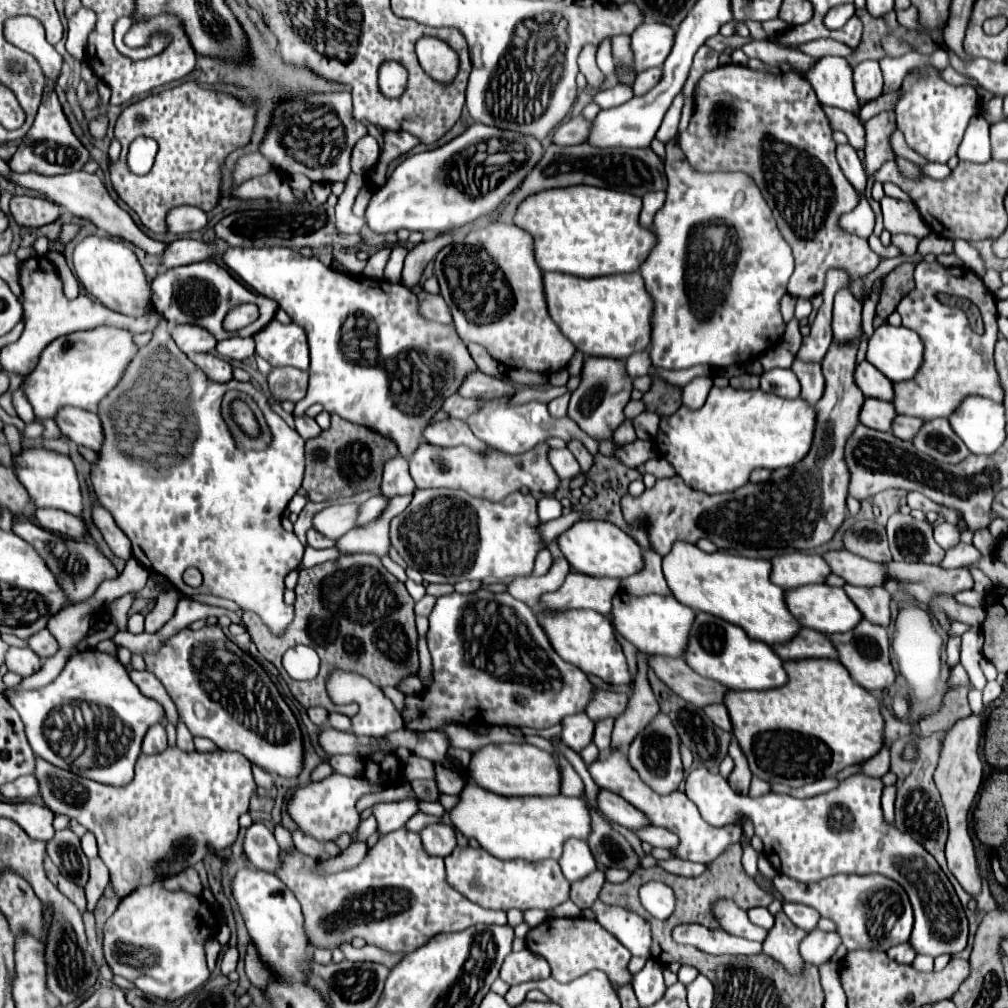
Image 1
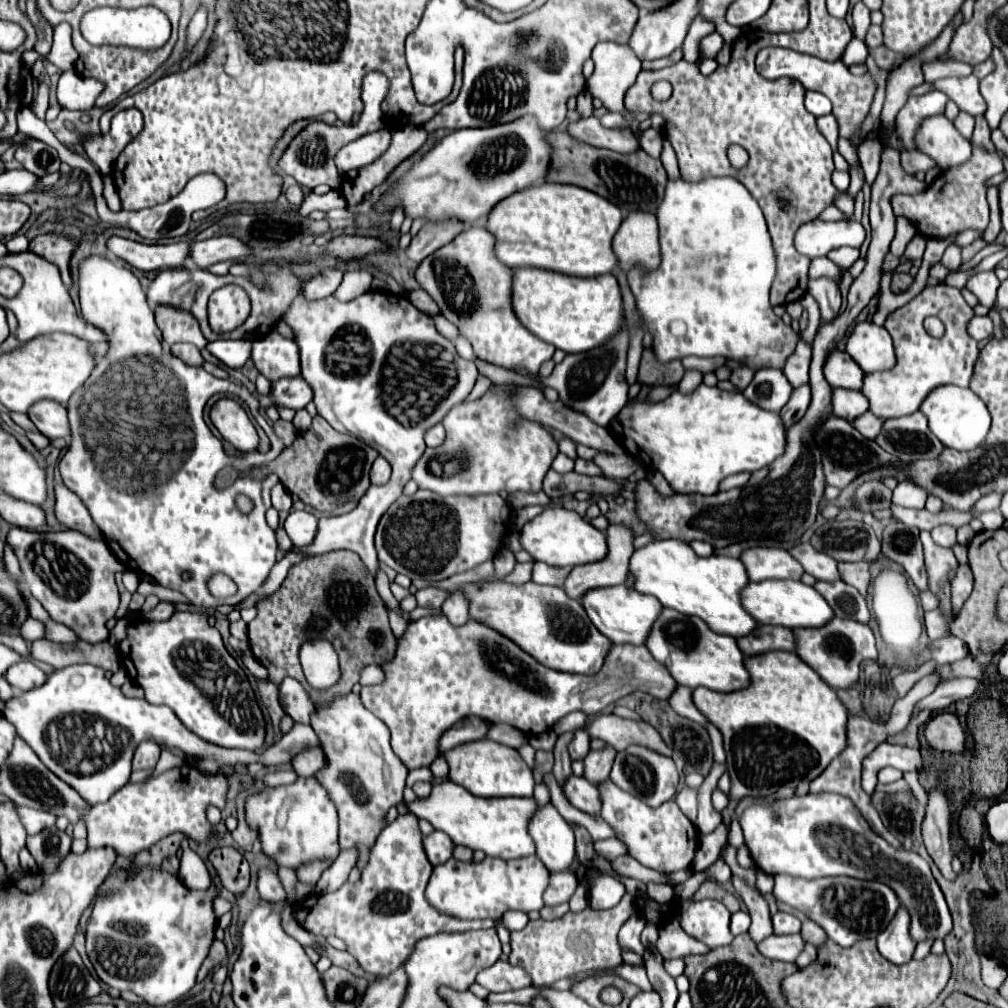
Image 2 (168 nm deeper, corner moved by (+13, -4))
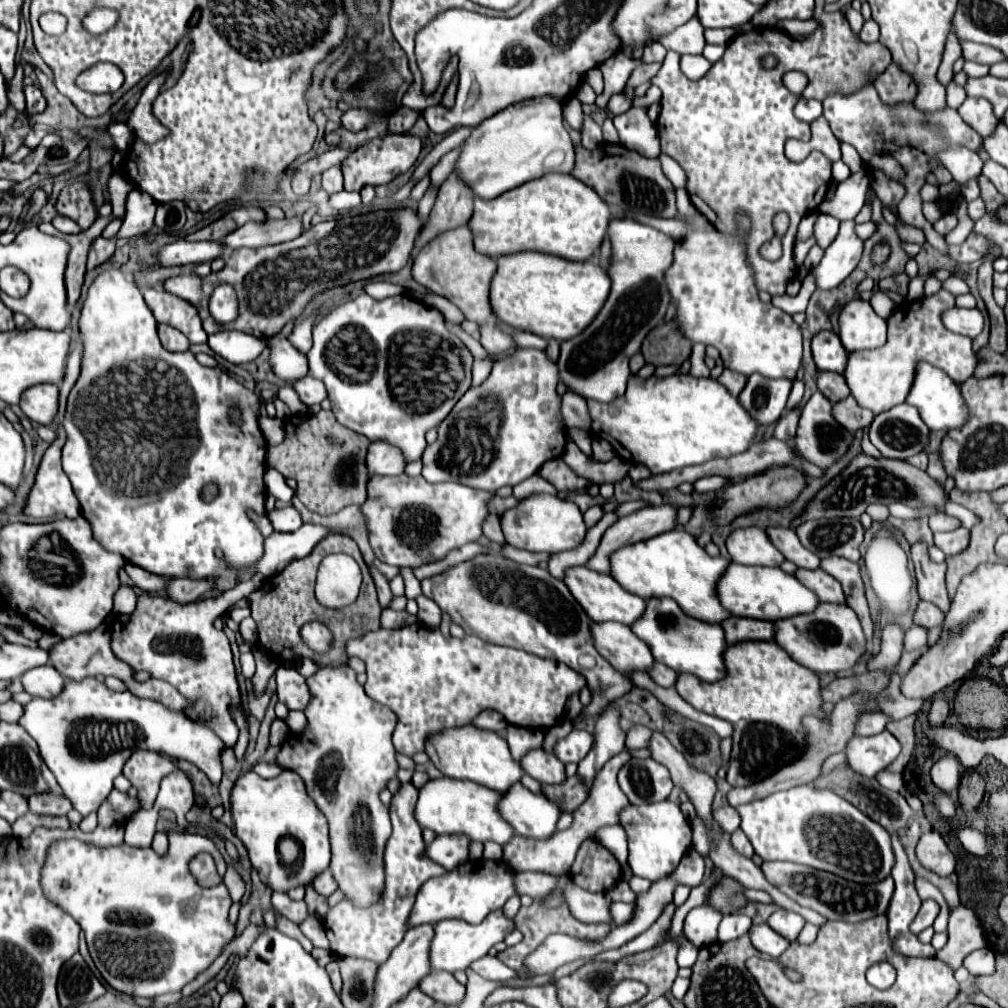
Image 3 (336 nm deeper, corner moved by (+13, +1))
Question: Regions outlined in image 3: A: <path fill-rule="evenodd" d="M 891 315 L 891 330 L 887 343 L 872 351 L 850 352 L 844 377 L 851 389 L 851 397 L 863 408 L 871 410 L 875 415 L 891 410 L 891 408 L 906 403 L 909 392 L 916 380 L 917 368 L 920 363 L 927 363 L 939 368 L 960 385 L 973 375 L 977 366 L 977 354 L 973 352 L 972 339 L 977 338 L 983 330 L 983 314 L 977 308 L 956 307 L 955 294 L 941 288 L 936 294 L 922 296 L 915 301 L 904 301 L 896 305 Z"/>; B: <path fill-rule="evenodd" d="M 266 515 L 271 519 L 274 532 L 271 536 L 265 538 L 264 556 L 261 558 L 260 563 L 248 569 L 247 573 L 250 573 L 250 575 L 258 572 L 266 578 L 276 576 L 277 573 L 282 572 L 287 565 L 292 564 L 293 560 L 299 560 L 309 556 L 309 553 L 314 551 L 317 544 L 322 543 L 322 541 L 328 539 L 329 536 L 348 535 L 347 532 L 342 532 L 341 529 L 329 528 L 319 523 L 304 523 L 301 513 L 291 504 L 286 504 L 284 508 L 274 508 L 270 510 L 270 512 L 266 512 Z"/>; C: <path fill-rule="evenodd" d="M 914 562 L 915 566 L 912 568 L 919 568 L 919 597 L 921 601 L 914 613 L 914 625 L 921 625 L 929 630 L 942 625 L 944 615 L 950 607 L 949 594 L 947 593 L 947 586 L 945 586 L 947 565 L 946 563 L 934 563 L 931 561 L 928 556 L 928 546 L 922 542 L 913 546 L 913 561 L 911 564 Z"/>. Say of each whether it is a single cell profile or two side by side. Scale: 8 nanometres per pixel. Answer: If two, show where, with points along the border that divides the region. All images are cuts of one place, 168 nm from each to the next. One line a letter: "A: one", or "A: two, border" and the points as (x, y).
A: two, border (955, 307), (946, 310), (940, 319), (951, 331), (967, 335), (971, 339)
B: two, border (304, 523), (295, 531), (274, 531)
C: two, border (921, 602), (927, 600), (934, 603), (944, 614)

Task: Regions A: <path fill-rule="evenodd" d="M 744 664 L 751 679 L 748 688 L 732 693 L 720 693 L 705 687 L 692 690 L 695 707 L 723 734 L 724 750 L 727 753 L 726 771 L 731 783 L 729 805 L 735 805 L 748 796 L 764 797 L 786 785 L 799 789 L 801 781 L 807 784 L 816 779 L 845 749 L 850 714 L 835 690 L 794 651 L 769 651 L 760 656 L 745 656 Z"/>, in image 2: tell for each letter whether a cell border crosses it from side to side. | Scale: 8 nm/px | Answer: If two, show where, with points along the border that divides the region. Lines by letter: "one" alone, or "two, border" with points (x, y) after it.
A: one

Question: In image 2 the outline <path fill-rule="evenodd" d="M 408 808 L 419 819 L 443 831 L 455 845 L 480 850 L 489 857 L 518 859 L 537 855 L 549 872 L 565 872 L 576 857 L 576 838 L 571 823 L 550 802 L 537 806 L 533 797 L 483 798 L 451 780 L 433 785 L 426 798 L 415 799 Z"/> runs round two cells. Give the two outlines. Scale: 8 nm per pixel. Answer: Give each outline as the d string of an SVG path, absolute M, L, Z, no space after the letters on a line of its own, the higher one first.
M451 780L433 785L428 797L408 803L411 812L419 819L429 821L436 831L449 835L455 845L464 845L472 851L484 851L489 857L505 860L535 854L535 843L529 835L528 824L538 807L533 797L483 798Z
M550 802L538 807L528 824L528 832L535 843L535 855L543 861L549 872L565 872L576 857L576 838L571 823L561 817Z

